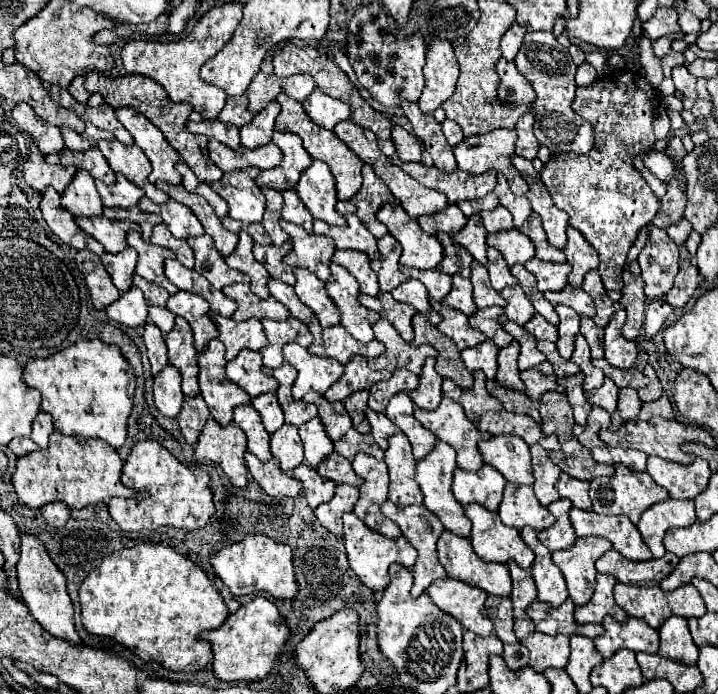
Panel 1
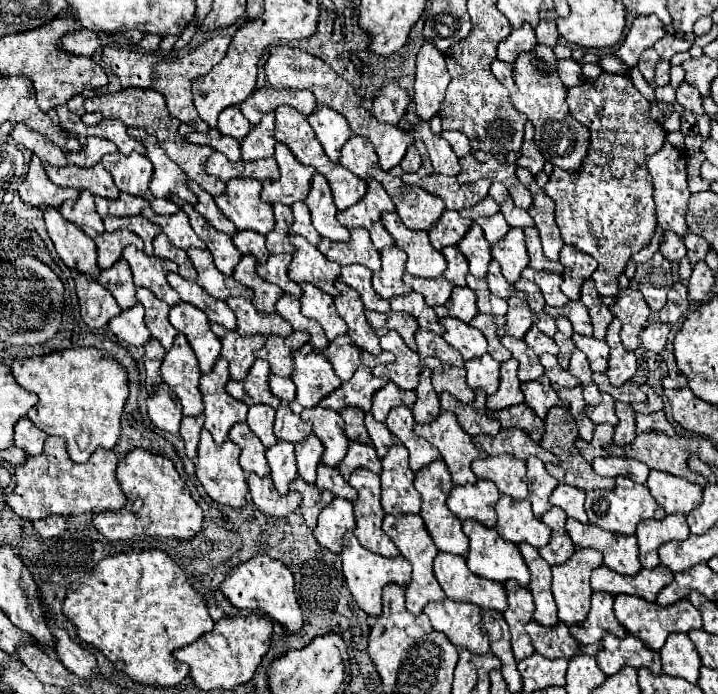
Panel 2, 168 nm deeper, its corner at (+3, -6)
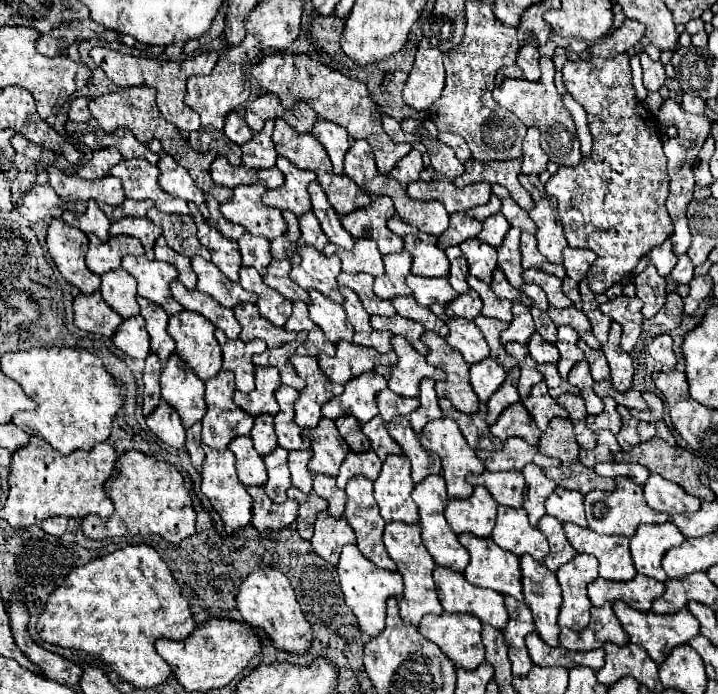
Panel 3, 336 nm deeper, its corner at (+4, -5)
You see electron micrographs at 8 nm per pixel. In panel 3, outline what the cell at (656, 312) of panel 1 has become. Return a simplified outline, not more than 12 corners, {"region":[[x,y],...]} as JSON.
{"region":[[670,335],[646,343],[648,353],[662,365],[674,367]]}

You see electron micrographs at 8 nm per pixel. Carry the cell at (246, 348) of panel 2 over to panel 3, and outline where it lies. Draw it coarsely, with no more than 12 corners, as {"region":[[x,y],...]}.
{"region":[[220,329],[222,367],[236,375],[238,391],[254,389],[252,355],[262,353],[266,343],[230,341]]}

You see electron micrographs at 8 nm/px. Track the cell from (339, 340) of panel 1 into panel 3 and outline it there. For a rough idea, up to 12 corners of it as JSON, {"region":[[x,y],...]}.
{"region":[[350,341],[336,355],[318,355],[320,369],[334,383],[346,383],[378,363],[378,351]]}

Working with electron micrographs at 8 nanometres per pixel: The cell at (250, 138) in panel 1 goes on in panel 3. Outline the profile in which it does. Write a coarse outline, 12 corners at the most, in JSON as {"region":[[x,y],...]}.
{"region":[[274,121],[242,145],[242,163],[274,167]]}

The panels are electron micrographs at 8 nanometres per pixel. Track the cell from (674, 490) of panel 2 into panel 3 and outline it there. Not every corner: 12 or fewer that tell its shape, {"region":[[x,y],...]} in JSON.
{"region":[[650,473],[646,503],[670,517],[700,509],[700,499]]}

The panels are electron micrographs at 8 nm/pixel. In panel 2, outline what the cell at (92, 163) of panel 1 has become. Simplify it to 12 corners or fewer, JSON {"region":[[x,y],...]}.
{"region":[[45,164],[61,188],[89,190],[93,196],[119,198],[111,174],[101,164],[57,168]]}

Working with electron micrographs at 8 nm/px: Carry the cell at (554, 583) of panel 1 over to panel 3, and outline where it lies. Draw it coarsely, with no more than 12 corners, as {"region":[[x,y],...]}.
{"region":[[520,557],[524,601],[538,635],[558,645],[560,585],[544,563]]}

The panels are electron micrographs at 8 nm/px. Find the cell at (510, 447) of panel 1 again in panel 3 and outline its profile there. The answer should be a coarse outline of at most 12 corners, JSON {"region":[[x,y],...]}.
{"region":[[484,471],[468,483],[484,485],[496,503],[522,507],[524,475]]}

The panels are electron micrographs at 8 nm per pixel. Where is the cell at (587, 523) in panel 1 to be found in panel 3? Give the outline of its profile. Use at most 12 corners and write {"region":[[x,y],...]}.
{"region":[[564,523],[578,553],[592,553],[600,577],[636,577],[628,537]]}

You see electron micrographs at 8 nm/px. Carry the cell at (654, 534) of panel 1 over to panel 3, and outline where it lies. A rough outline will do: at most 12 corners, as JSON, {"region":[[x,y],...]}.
{"region":[[672,521],[640,525],[630,539],[636,571],[668,577],[660,559],[682,545]]}

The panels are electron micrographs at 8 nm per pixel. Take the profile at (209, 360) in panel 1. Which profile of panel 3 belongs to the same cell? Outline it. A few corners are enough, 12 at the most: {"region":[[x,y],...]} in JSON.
{"region":[[234,375],[206,381],[202,441],[218,451],[250,435],[254,417],[232,403]]}

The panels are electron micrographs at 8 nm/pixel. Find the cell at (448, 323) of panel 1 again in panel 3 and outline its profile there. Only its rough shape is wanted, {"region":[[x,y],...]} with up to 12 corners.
{"region":[[466,319],[446,321],[446,343],[468,365],[490,355],[482,331]]}

